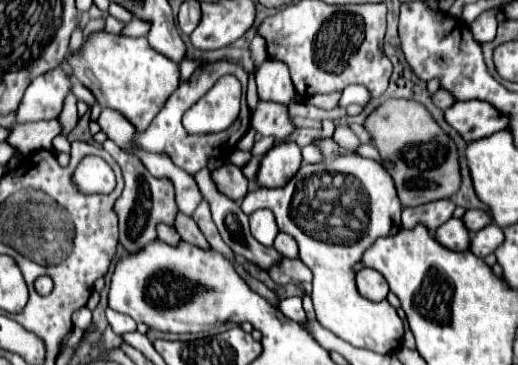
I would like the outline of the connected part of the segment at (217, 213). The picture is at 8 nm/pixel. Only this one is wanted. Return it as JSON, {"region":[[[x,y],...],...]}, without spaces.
{"region":[[[206,168],[206,170],[200,170],[198,174],[194,174],[194,178],[196,178],[196,182],[198,182],[198,188],[200,188],[200,192],[202,192],[204,200],[210,204],[212,218],[214,218],[214,222],[216,222],[218,230],[220,230],[222,240],[224,240],[224,242],[232,248],[232,252],[234,252],[234,254],[244,256],[246,260],[250,260],[250,262],[254,262],[254,264],[258,264],[260,268],[270,268],[274,262],[278,262],[278,260],[282,258],[282,256],[280,256],[274,248],[266,248],[266,246],[262,246],[260,242],[256,242],[256,240],[252,238],[250,228],[248,228],[248,216],[242,212],[240,204],[236,204],[234,200],[226,198],[226,194],[222,194],[222,192],[216,188],[216,184],[214,184],[214,180],[212,180],[212,172],[210,172],[208,168]]]}

